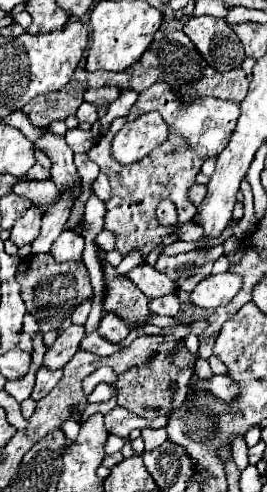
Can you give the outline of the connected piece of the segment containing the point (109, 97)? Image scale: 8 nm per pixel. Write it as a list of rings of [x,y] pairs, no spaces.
[[[102,87],[102,89],[88,89],[84,93],[84,101],[96,105],[96,107],[108,107],[110,103],[114,103],[120,97],[120,89],[116,87]]]

